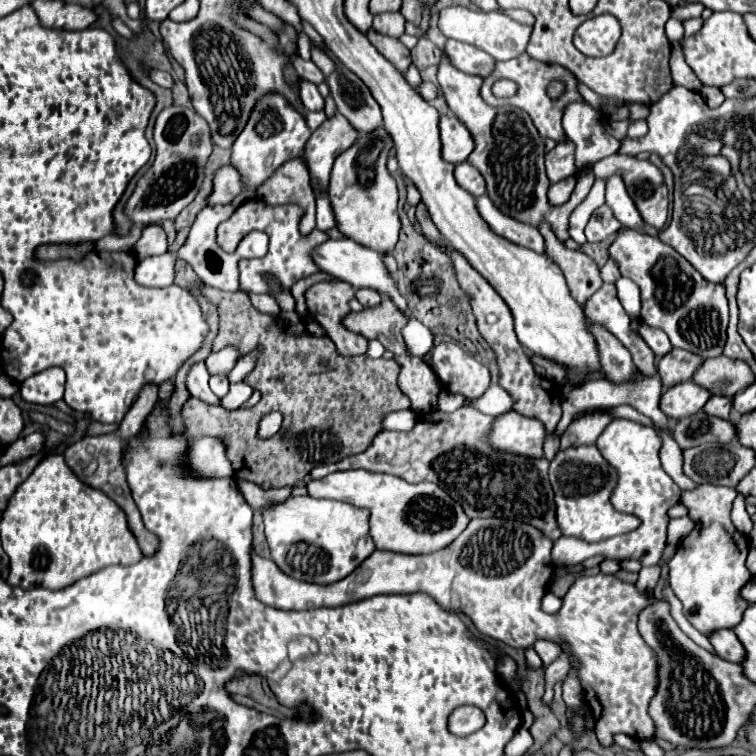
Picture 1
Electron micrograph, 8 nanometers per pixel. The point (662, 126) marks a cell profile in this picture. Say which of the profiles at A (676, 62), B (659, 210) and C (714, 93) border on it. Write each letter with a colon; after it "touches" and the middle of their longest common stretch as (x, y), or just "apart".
A: touches (687, 88)
B: touches (627, 155)
C: touches (705, 101)

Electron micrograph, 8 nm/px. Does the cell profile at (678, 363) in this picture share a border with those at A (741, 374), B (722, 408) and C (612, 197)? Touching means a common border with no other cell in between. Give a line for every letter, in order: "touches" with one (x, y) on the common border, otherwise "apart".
A: touches (696, 369)
B: apart
C: touches (689, 351)

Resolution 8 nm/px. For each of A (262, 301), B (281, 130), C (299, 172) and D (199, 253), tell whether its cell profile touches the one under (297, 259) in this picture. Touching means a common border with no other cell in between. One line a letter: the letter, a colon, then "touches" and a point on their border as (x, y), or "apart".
A: touches (258, 293)
B: touches (245, 201)
C: touches (287, 204)
D: touches (215, 235)

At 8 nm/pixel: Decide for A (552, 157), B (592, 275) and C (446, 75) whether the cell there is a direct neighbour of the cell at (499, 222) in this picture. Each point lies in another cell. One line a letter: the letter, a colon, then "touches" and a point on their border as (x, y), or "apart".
A: apart
B: touches (543, 239)
C: touches (508, 215)

